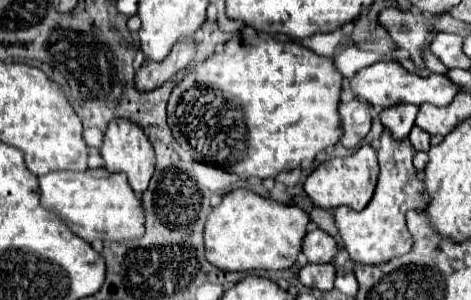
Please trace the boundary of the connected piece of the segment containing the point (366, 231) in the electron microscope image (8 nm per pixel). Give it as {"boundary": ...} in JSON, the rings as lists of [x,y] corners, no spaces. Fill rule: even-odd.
{"boundary":[[[384,131],[378,147],[380,177],[372,201],[362,211],[354,211],[348,207],[336,209],[336,227],[342,235],[344,249],[350,253],[352,261],[364,265],[386,263],[412,249],[412,235],[408,233],[404,215],[410,207],[428,205],[428,197],[424,197],[424,183],[416,177],[416,169],[412,163],[414,155],[416,149],[412,149],[408,137],[404,137],[404,141],[394,141],[394,137],[388,131]]]}

